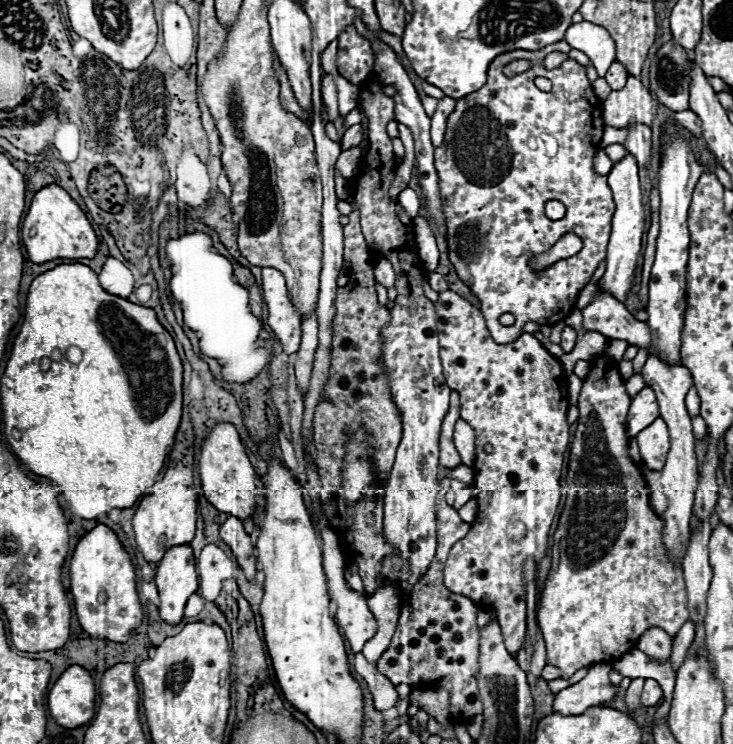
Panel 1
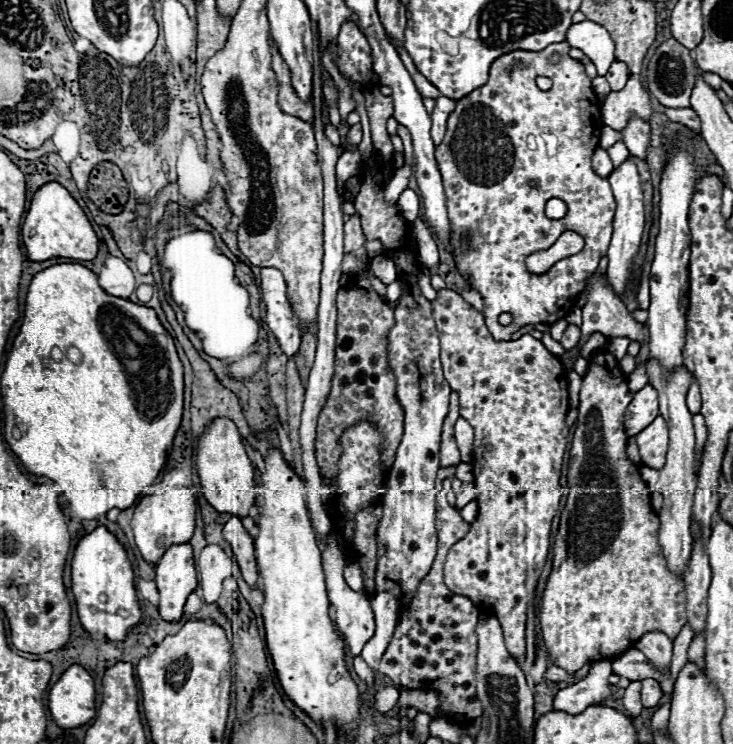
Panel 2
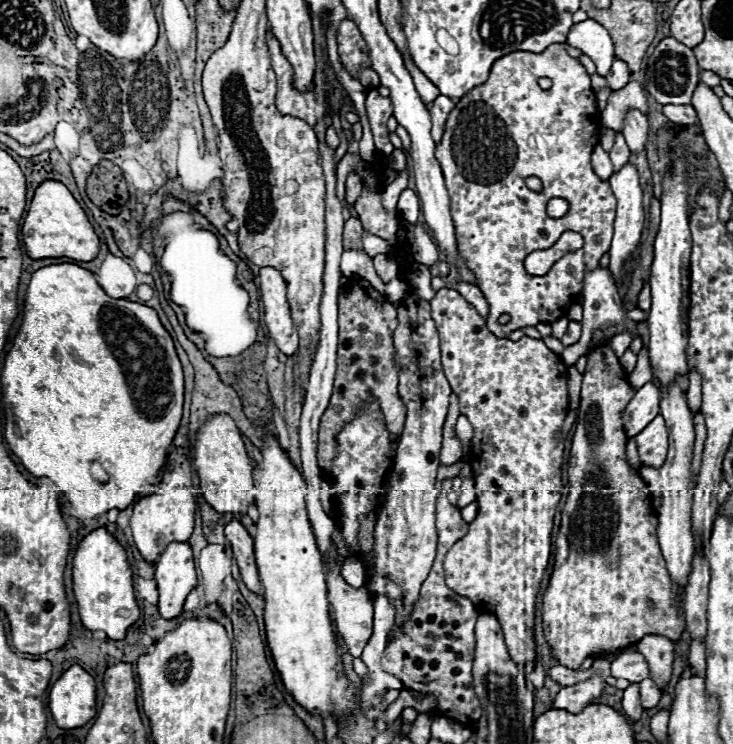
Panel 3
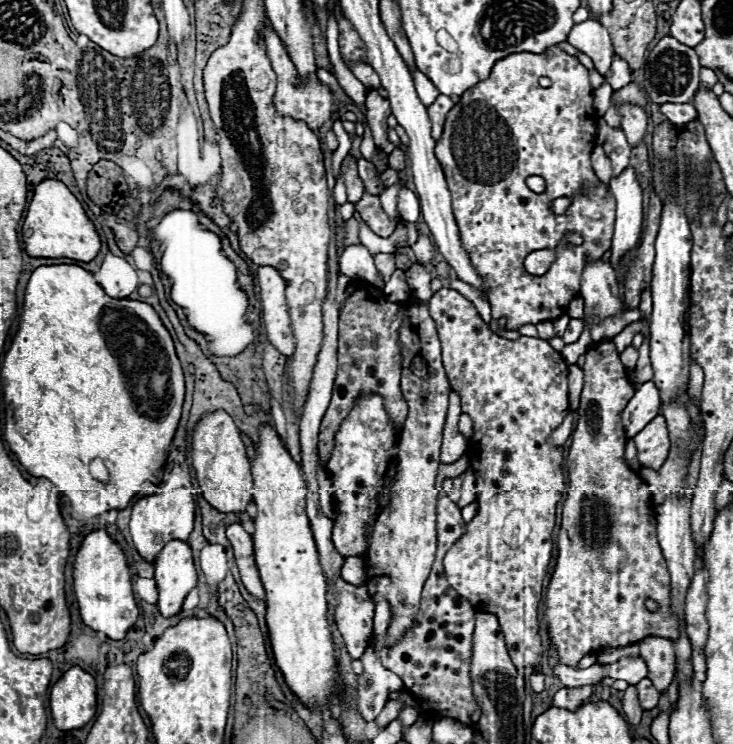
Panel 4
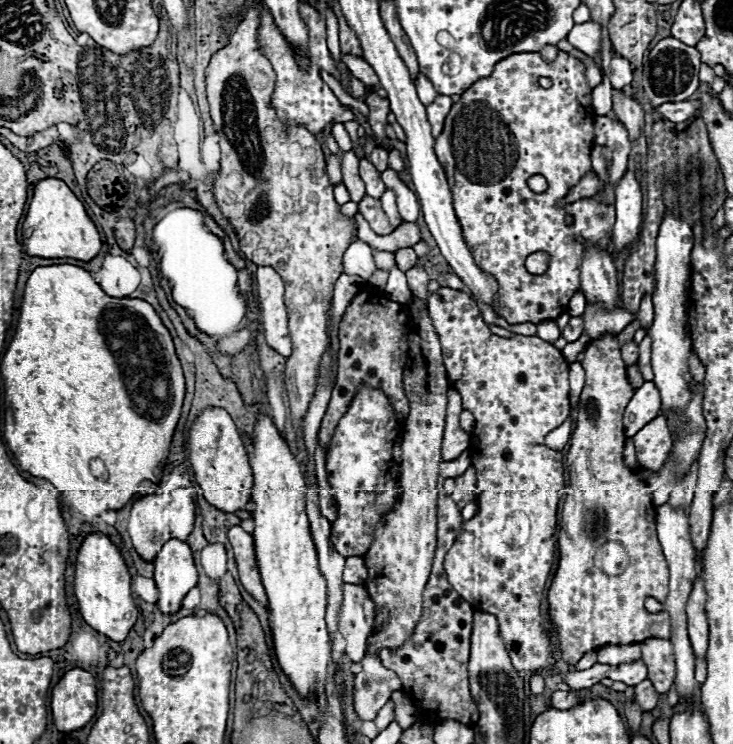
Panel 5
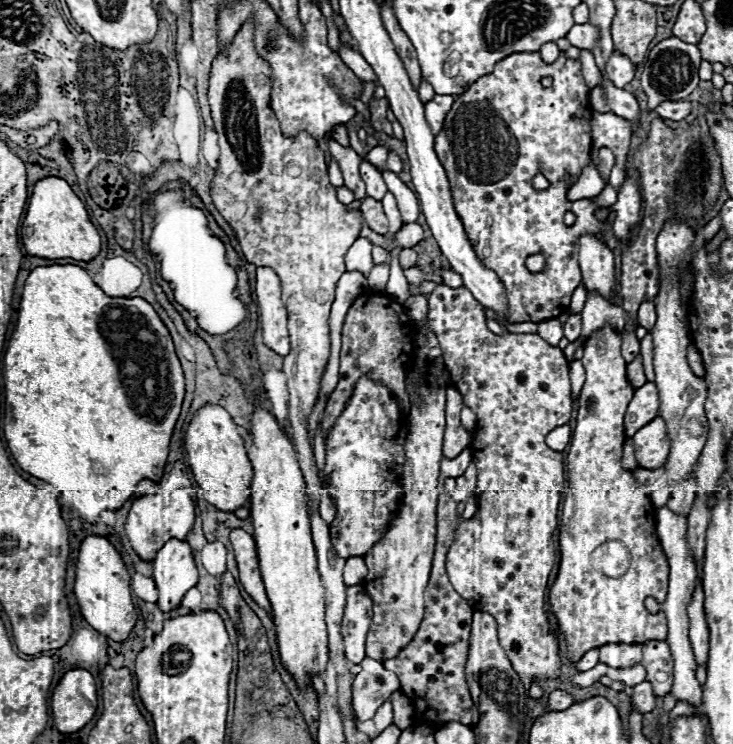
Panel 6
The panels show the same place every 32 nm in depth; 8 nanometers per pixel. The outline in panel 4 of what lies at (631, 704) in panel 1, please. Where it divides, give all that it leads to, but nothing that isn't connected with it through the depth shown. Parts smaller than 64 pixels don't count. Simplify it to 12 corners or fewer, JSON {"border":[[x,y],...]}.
{"border":[[636,686],[624,690],[624,714],[632,726],[642,718]]}

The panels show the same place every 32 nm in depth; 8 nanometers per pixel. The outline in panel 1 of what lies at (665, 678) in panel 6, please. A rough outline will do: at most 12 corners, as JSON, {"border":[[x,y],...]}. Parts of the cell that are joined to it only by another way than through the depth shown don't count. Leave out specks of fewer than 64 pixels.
{"border":[[658,626],[638,638],[636,650],[666,660],[672,638]]}

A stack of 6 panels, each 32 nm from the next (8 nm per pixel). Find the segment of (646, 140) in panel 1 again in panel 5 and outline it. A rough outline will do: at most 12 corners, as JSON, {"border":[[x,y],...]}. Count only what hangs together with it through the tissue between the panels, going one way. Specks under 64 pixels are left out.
{"border":[[612,90],[612,108],[630,142],[644,132],[644,110],[638,102]]}

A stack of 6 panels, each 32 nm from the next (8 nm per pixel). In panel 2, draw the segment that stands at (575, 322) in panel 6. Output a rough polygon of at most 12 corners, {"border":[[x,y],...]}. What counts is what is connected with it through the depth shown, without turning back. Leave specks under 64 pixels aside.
{"border":[[570,324],[560,344],[572,350],[578,344],[580,328]]}

